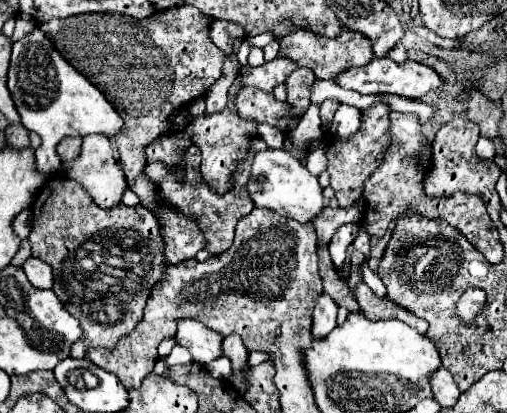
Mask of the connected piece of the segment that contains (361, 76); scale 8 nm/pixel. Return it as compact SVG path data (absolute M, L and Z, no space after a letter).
M375 57L367 66L349 68L347 72L339 74L339 76L335 78L335 84L339 84L341 88L359 92L359 94L395 94L395 96L419 100L419 98L423 98L429 90L439 88L443 82L441 82L439 74L433 72L433 70L431 70L429 66L425 66L425 64L417 64L417 62L397 64L389 57Z

